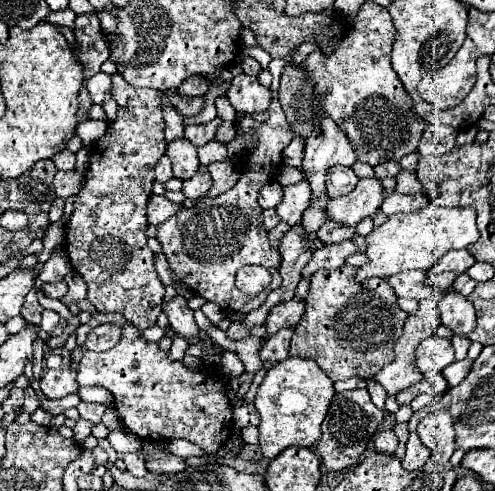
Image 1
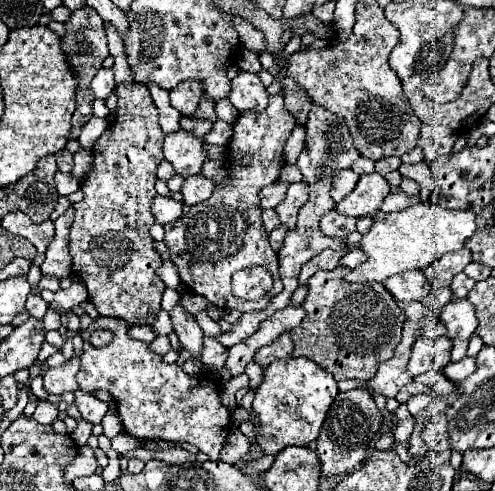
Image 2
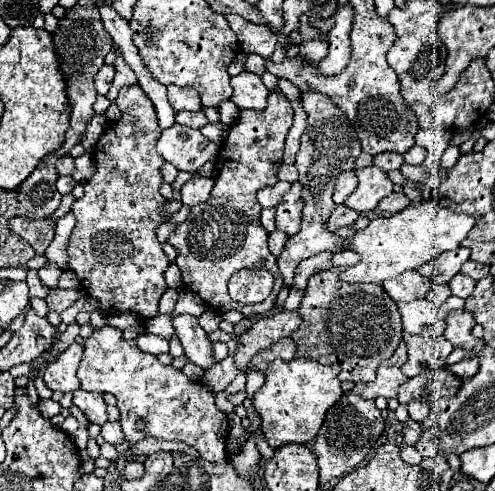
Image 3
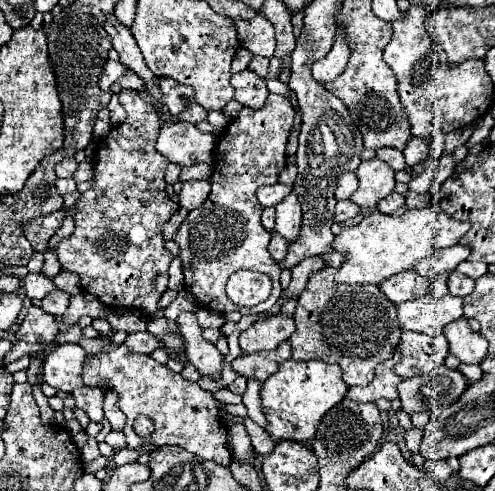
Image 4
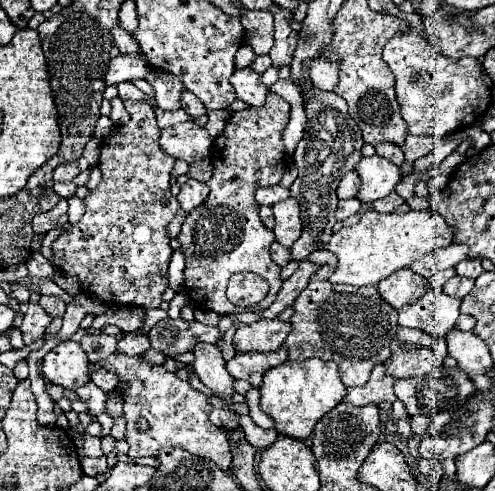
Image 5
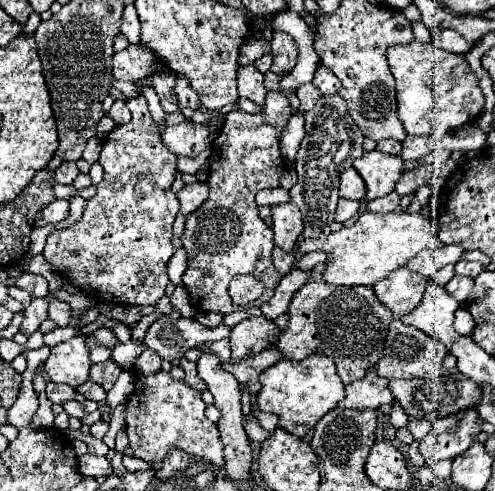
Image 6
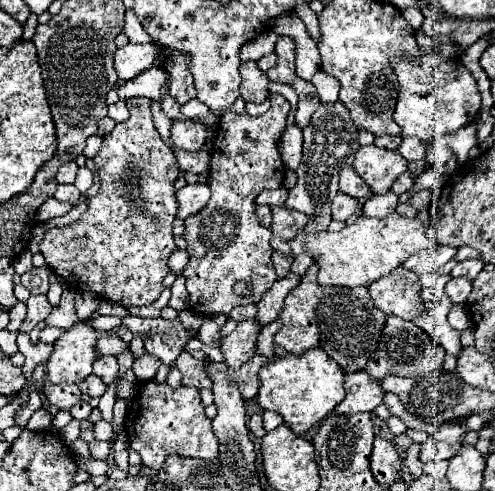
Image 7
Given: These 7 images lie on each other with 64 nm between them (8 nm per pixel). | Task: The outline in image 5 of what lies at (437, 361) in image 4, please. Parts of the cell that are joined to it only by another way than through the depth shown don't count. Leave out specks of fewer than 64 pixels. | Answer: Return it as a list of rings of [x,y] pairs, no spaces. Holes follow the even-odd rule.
[[[398,326],[390,348],[392,348],[392,356],[384,362],[384,368],[386,368],[386,374],[392,378],[410,378],[410,376],[430,374],[432,370],[440,368],[442,360],[448,356],[444,338],[432,338],[426,332],[410,330],[410,328],[402,328],[402,326]]]

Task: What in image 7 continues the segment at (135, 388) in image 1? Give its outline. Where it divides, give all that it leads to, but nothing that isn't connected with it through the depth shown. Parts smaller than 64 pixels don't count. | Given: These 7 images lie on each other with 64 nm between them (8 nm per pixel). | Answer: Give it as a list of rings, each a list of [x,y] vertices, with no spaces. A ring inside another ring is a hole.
[[[152,380],[138,384],[138,394],[130,404],[130,414],[126,418],[126,434],[130,448],[136,450],[142,458],[142,464],[152,470],[160,470],[164,460],[172,454],[184,458],[202,458],[202,460],[216,460],[218,458],[218,438],[212,432],[212,422],[204,414],[204,406],[200,400],[200,392],[196,388],[176,388],[172,390],[168,384],[156,384]]]

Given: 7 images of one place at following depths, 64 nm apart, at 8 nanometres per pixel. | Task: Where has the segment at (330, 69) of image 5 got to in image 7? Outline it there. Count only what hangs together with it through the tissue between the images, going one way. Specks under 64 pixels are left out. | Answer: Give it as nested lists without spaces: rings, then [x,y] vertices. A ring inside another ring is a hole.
[[[318,70],[312,78],[312,84],[316,86],[318,90],[318,96],[320,96],[320,102],[322,104],[332,104],[338,100],[338,90],[340,90],[340,84],[334,76],[328,76],[324,74],[322,70]]]

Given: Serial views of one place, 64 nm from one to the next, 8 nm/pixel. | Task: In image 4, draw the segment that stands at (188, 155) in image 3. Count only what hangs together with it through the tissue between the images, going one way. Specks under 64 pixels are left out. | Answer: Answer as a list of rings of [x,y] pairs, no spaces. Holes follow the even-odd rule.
[[[176,122],[162,126],[156,150],[180,166],[210,162],[216,148],[216,136],[200,132],[194,124]]]

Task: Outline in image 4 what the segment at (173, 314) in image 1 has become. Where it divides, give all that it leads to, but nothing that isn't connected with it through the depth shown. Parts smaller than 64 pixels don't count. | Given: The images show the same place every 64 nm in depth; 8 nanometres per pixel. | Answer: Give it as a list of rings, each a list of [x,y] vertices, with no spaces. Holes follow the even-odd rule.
[[[182,312],[176,318],[176,322],[180,324],[180,330],[184,336],[188,362],[200,372],[200,376],[208,376],[214,382],[220,382],[224,356],[218,352],[218,348],[212,342],[200,336],[200,326],[196,322],[194,312]]]

